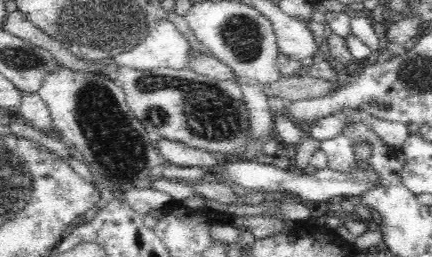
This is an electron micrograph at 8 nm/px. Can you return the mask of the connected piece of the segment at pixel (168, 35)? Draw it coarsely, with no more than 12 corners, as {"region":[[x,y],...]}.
{"region":[[168,19],[148,20],[148,36],[113,56],[134,71],[186,69],[192,46]]}

